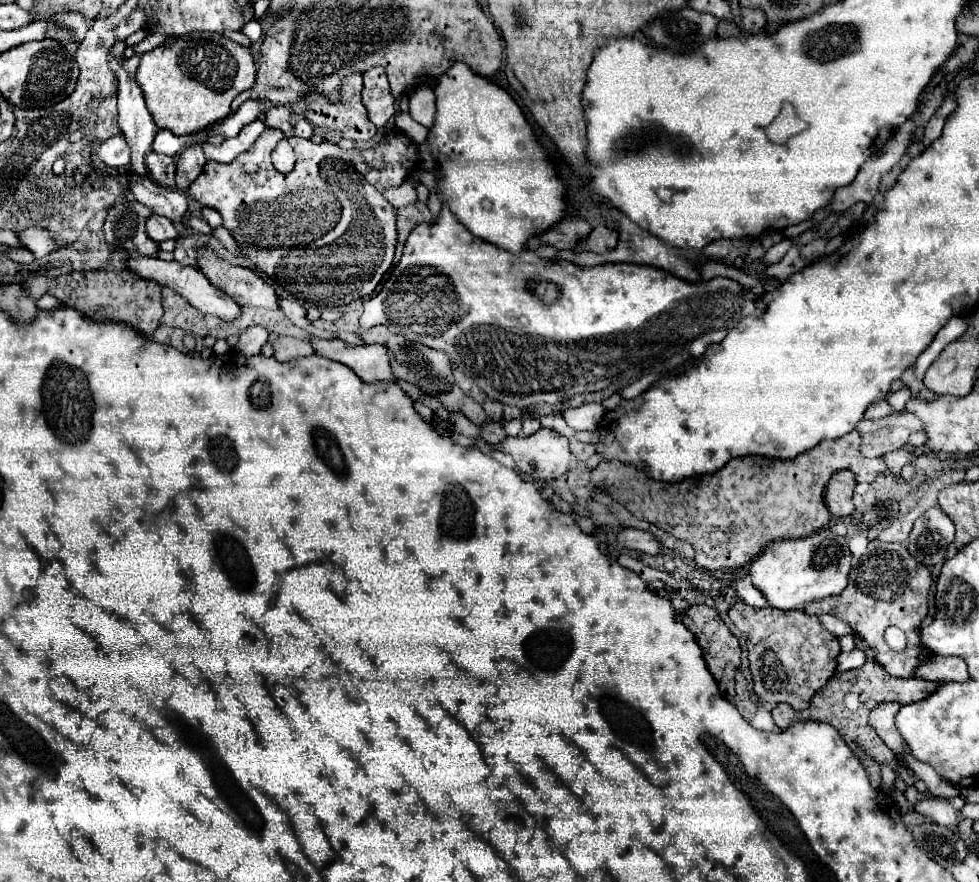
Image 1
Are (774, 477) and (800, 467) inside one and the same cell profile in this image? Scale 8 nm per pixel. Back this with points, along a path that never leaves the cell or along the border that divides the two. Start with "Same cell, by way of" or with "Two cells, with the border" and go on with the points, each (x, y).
Same cell, by way of (796, 468)

